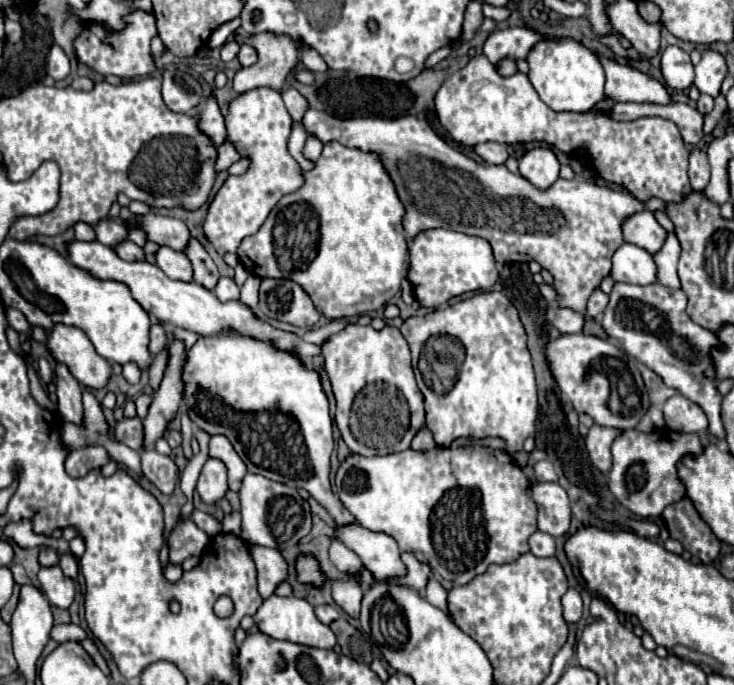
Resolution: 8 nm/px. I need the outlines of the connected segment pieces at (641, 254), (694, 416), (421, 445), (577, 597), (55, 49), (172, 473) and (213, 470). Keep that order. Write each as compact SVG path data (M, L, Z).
M625 243L613 255L611 277L623 283L651 285L651 283L657 283L657 265L649 251L637 245Z
M679 393L663 405L663 413L667 427L677 433L701 433L709 425L703 409Z
M423 427L415 437L413 437L413 441L411 441L411 449L413 451L429 451L429 449L435 449L437 445L435 445L435 441L433 441L433 433L427 429L427 427Z
M569 589L563 595L563 619L567 623L577 623L581 619L581 611L583 611L581 593L577 589Z
M53 45L51 51L49 51L49 57L47 57L47 73L55 81L65 79L69 75L69 59L67 59L67 55L63 53L63 49L59 45Z
M155 449L141 451L143 475L165 495L173 495L177 483L177 467L171 457L159 455Z
M209 457L203 465L197 491L205 503L217 503L227 491L227 467L223 461Z

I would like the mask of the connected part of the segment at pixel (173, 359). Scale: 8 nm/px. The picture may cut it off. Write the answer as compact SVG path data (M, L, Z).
M173 339L169 347L169 363L165 369L165 377L161 381L161 387L153 395L147 417L143 419L143 447L153 447L155 441L165 435L169 423L177 415L185 391L185 383L183 383L185 361L187 361L187 353L183 341Z

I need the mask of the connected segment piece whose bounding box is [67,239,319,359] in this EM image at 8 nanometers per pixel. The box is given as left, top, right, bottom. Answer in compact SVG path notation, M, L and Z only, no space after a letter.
M77 239L69 241L67 257L75 267L87 271L89 275L93 275L97 279L111 279L111 281L125 283L131 289L135 301L149 315L157 317L163 323L173 323L175 327L195 331L199 335L217 335L223 329L233 329L239 335L249 335L255 339L269 339L273 345L277 345L277 349L291 351L293 355L297 355L301 359L307 359L307 357L319 353L317 345L305 343L301 337L279 331L279 329L271 327L269 323L261 321L259 317L255 317L253 311L247 305L243 305L241 301L221 303L213 291L197 285L195 281L189 281L189 283L173 281L157 265L151 265L147 261L123 261L121 257L117 257L117 253L111 247L101 245L99 241L77 241Z

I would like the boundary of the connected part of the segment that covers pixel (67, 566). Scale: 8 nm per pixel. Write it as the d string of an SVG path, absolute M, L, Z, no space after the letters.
M65 553L65 555L61 555L61 559L59 559L59 567L63 569L63 573L67 575L67 577L77 577L77 573L79 573L79 565L77 565L77 561L75 561L75 557L71 555L71 553Z

